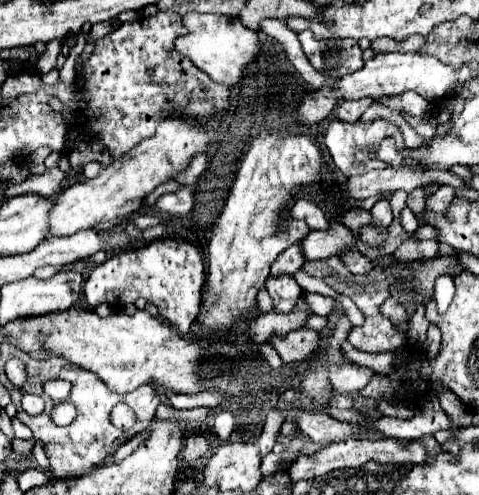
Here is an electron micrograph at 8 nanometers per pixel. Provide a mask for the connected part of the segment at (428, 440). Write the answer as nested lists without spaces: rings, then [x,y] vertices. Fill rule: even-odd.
[[[432,434],[422,436],[422,438],[420,438],[420,444],[426,448],[426,454],[428,454],[428,456],[436,456],[436,454],[440,454],[440,452],[444,450],[442,444],[440,444]]]

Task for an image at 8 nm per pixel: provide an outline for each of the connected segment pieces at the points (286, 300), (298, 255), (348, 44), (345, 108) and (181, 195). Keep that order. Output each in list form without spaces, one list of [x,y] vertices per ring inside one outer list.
[[[268,276],[264,286],[270,292],[274,308],[278,312],[290,312],[302,294],[300,286],[292,276]]]
[[[300,242],[292,244],[290,248],[286,248],[286,252],[282,252],[282,256],[278,256],[278,260],[274,260],[272,274],[294,274],[296,270],[302,268],[304,262],[306,258],[302,256]]]
[[[302,32],[302,50],[310,64],[328,78],[342,78],[362,68],[362,48],[354,38],[344,40],[314,40],[312,32]]]
[[[360,98],[360,100],[346,100],[336,108],[336,118],[342,122],[358,122],[364,110],[374,102],[374,98]]]
[[[182,186],[174,194],[164,194],[156,200],[156,212],[174,214],[174,216],[186,216],[194,206],[194,192],[190,186]]]

